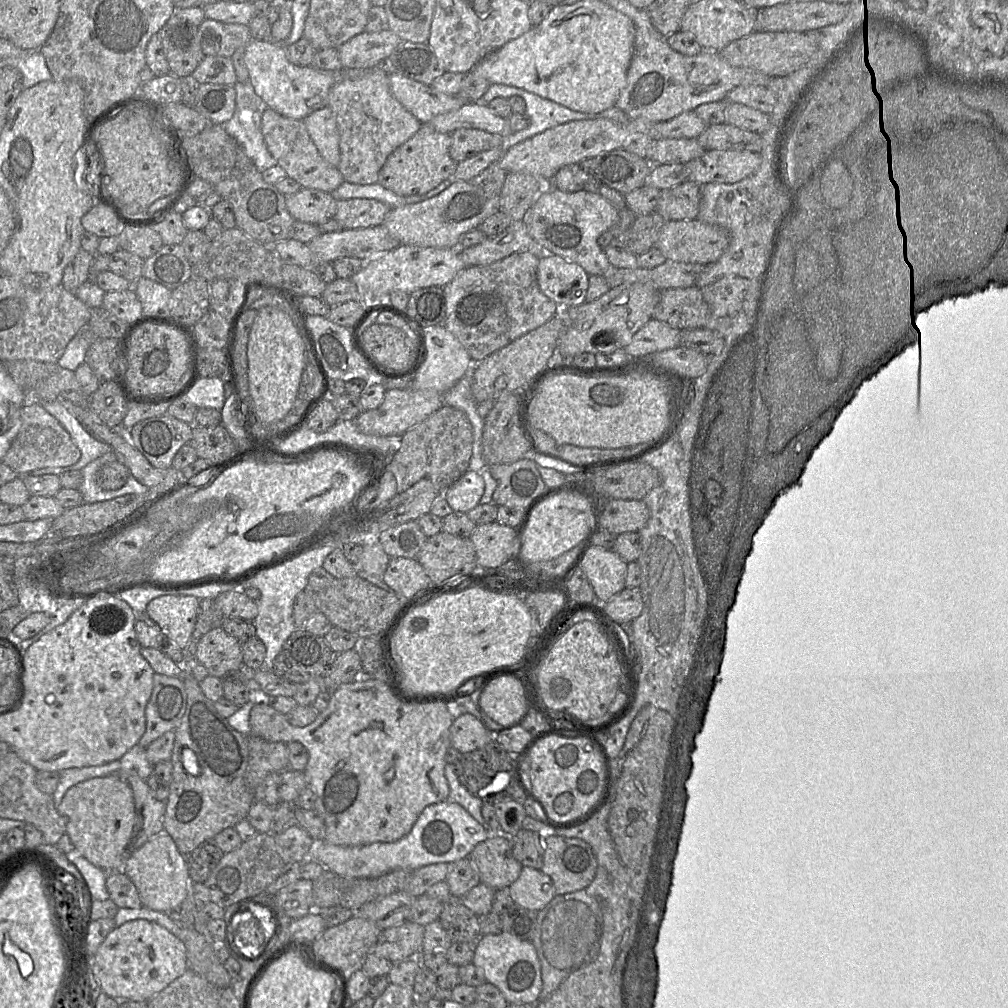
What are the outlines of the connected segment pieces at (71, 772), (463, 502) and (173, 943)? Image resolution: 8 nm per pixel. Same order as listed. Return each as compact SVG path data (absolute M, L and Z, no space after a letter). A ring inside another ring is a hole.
M114 760L107 764L81 768L69 768L59 771L59 783L52 795L55 808L58 811L58 806L70 787L95 777L103 777L110 774L121 775L120 769L120 760Z
M468 470L445 490L443 496L454 512L467 513L480 504L484 489L481 472Z
M145 919L127 921L112 929L90 961L101 991L118 1001L148 1001L188 970L183 941Z

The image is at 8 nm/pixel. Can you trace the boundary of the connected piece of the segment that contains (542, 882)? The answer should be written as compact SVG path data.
M522 867L519 877L509 886L509 892L515 905L532 910L541 910L556 895L550 877L532 867Z

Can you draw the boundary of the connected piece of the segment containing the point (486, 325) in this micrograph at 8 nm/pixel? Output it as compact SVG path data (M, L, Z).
M534 245L531 251L513 253L491 264L466 266L444 286L444 326L468 351L473 363L481 362L559 313L561 308L538 285L540 253L548 254Z

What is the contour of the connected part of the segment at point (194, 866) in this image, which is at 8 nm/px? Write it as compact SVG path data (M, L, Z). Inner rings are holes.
M214 838L200 844L186 856L191 881L205 883L223 855Z

